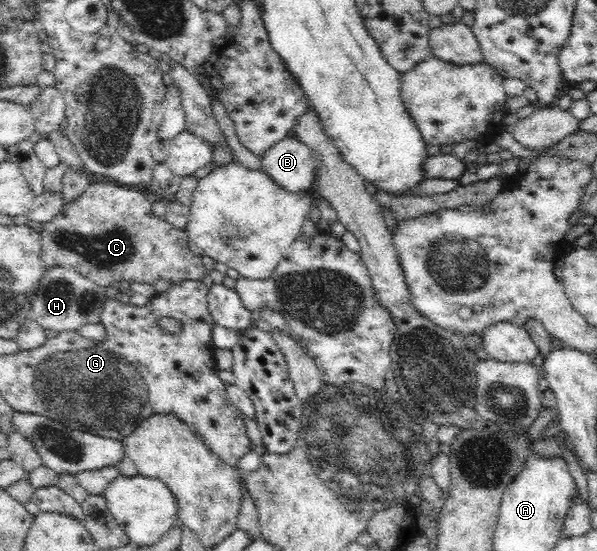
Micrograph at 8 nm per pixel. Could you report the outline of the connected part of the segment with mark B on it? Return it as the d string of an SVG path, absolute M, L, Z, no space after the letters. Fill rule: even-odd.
M285 138L270 147L265 155L262 155L260 170L275 182L291 193L314 192L317 163L309 146L297 138Z

